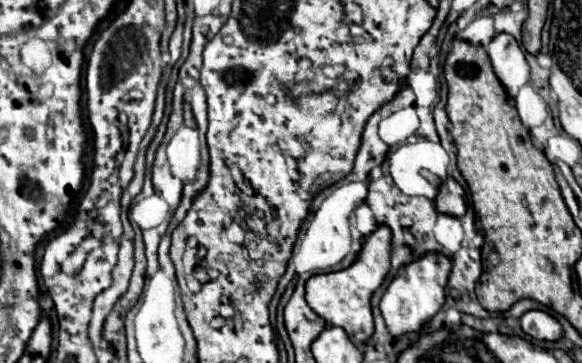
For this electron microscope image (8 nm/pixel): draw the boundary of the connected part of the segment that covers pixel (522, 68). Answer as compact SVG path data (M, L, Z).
M499 34L489 42L487 54L491 58L497 78L505 88L507 102L515 106L515 96L519 88L529 82L529 64L517 40L511 34Z

